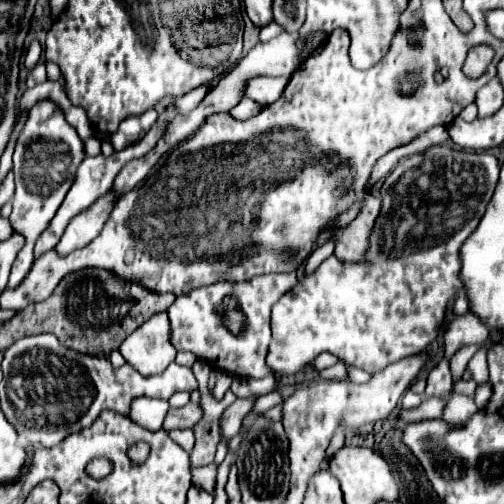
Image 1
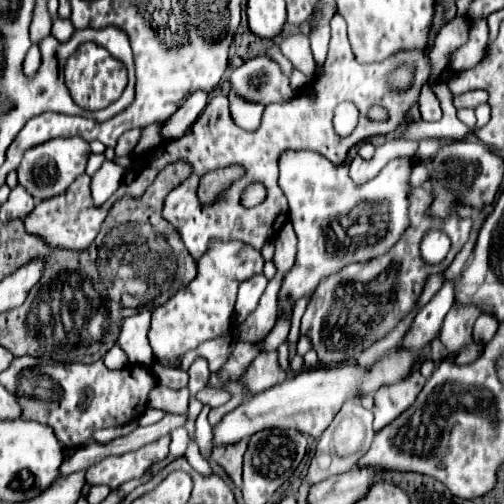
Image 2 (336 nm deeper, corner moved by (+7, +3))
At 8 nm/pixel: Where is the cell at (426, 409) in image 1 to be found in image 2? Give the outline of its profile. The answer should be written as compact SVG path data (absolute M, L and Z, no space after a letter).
M481 314L475 321L473 327L474 339L478 339L478 342L480 343L489 342L495 335L498 325L499 324L494 317L488 314Z

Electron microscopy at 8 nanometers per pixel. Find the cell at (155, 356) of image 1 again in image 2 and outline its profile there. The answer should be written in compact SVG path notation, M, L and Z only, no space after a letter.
M141 310L139 314L125 318L121 324L121 334L117 338L117 344L129 356L131 364L151 366L155 360L149 340L147 340L149 318L151 318L151 312Z

